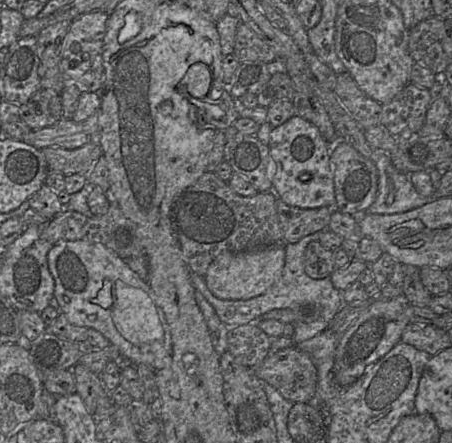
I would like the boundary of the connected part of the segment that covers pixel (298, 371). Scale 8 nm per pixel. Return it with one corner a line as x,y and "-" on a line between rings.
291,346
269,353
255,367
250,367
262,382
272,385
286,400
310,402
317,389
317,369
309,354

